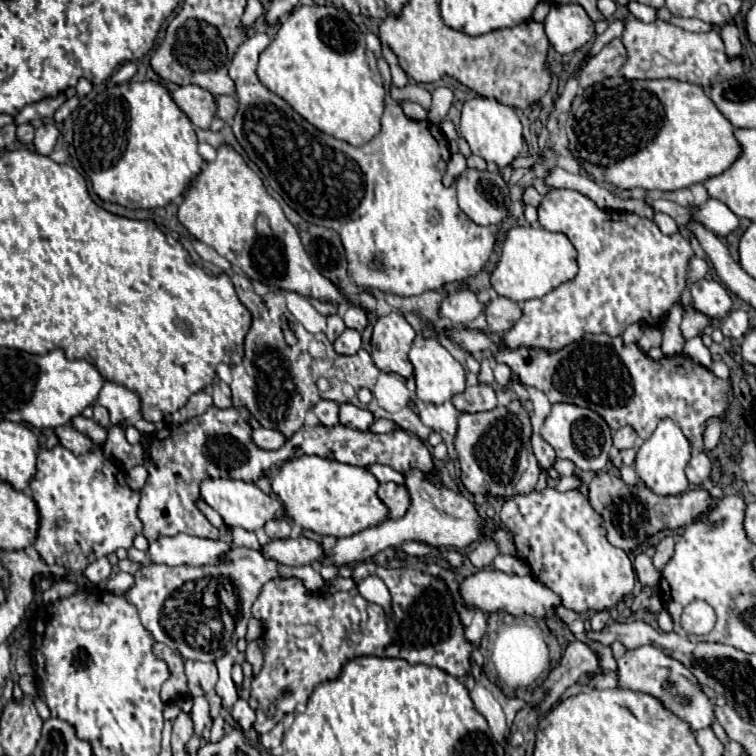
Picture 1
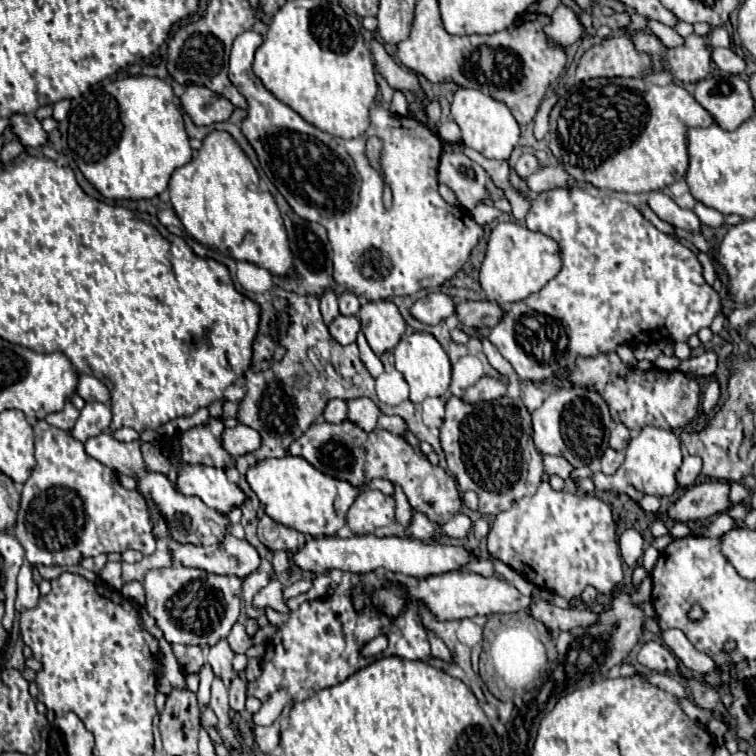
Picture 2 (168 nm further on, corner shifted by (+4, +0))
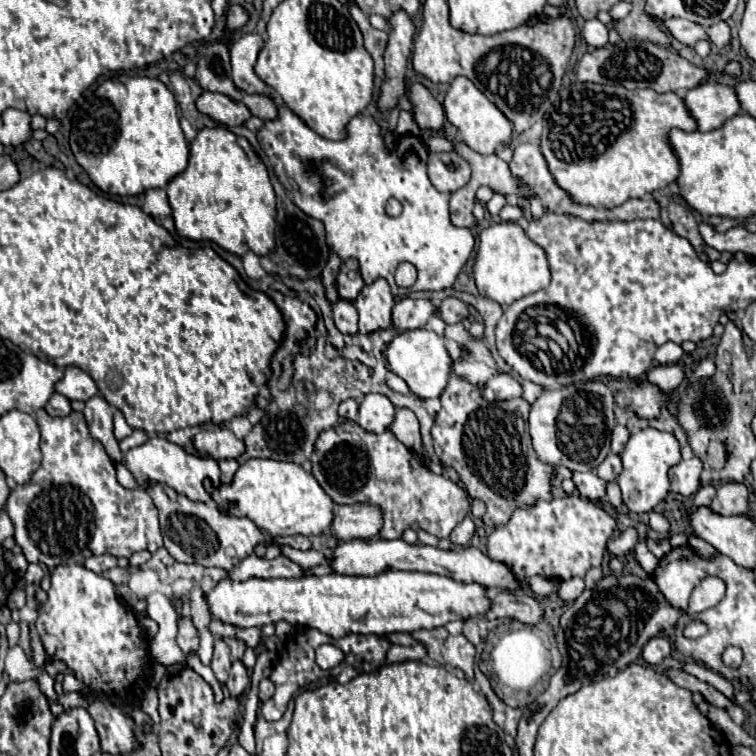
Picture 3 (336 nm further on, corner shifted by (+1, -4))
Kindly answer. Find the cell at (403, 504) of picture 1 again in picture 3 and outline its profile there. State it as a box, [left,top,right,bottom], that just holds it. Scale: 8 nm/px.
[333,504,383,540]

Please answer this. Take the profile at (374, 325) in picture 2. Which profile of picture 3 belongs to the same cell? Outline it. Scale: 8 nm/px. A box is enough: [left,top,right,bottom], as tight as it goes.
[355,278,393,334]

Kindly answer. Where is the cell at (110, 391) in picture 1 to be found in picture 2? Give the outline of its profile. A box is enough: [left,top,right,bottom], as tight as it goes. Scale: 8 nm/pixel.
[76,376,110,404]

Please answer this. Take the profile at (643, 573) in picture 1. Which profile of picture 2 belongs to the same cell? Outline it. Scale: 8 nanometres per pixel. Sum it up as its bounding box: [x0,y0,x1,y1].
[618,528,644,568]

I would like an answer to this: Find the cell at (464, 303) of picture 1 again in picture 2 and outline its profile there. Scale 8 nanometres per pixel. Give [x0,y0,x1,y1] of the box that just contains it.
[410,294,454,324]

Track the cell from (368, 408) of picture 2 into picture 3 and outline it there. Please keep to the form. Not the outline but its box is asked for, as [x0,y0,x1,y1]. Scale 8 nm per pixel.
[357,394,395,432]

